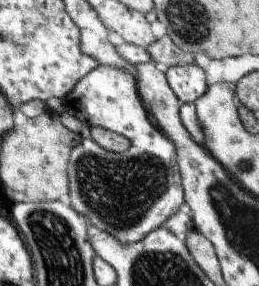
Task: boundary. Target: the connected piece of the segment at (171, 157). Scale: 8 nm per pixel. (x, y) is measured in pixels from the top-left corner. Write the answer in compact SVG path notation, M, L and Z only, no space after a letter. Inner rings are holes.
M99 65L90 74L85 75L77 83L77 87L64 98L65 112L75 116L81 123L91 128L101 127L113 131L125 137L131 144L125 153L110 153L92 141L83 141L74 147L67 167L71 209L83 215L90 226L107 235L113 235L117 243L125 247L141 241L147 233L159 228L184 204L184 191L175 145L169 137L155 127L155 123L151 123L151 115L147 115L137 94L136 79L129 71L111 65Z

